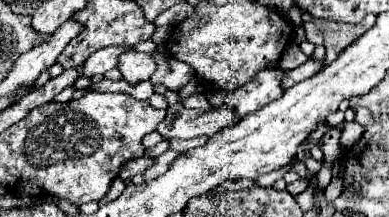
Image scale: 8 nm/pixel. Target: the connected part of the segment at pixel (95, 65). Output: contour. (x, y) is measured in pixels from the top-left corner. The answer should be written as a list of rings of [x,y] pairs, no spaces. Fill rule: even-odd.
[[[110,46],[104,50],[94,52],[90,58],[86,58],[86,62],[82,64],[82,76],[92,78],[96,74],[104,74],[108,70],[112,70],[118,64],[118,54],[124,52],[126,48],[120,46]]]

